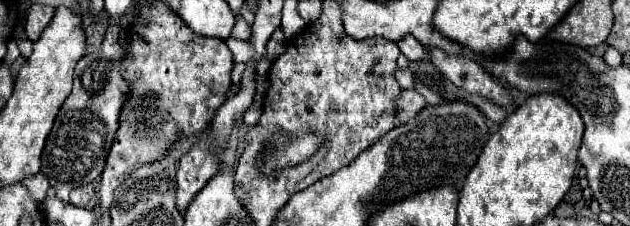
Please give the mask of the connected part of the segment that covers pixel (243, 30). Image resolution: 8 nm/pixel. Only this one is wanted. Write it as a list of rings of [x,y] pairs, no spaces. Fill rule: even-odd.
[[[238,18],[234,24],[234,30],[232,30],[232,36],[248,40],[252,36],[252,24],[248,24],[244,18]]]

